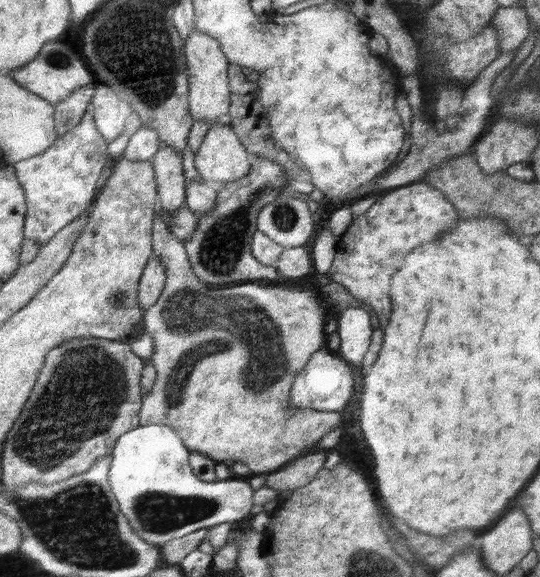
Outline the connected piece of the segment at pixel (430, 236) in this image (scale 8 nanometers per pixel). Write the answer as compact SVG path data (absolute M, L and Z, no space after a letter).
M421 180L392 189L366 212L352 217L347 230L338 239L338 253L325 276L329 282L344 286L353 298L371 306L371 314L375 314L380 328L384 328L389 322L391 276L401 266L397 258L409 254L415 246L435 240L437 234L449 234L449 229L459 219L455 206L445 195Z

